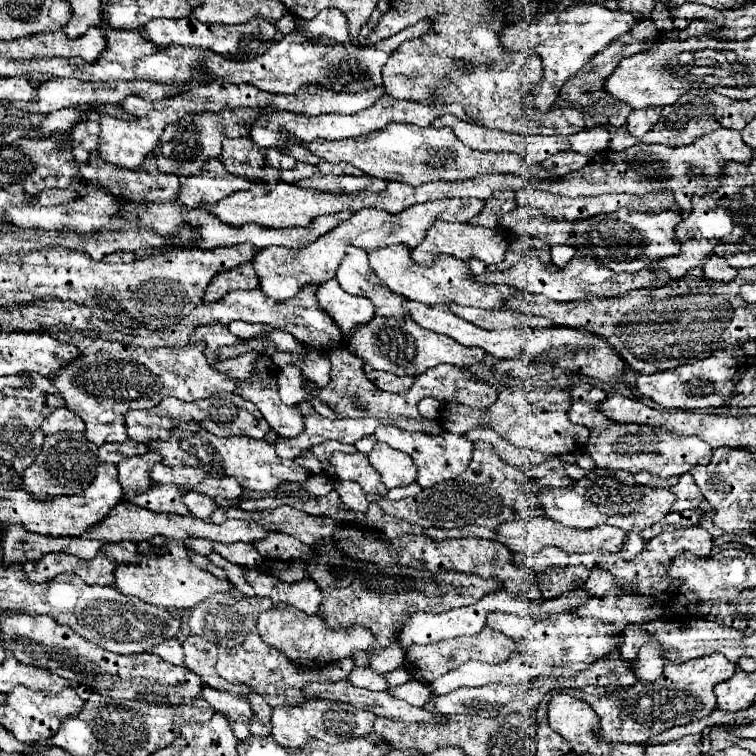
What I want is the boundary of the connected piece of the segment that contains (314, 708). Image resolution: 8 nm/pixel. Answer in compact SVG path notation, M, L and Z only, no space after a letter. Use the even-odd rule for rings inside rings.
M310 698L304 700L298 706L276 706L272 712L272 738L282 746L294 746L300 748L306 744L308 738L318 738L328 744L342 744L352 738L360 738L372 732L374 714L368 710L354 708L346 702L334 702L334 700L322 700L322 698Z

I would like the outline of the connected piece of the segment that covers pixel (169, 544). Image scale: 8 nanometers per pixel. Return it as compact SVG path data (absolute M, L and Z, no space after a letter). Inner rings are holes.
M156 534L148 542L138 542L138 564L118 564L114 570L114 588L122 592L124 596L132 596L138 600L144 600L148 604L156 604L162 608L194 608L198 602L206 600L206 596L214 592L232 592L234 596L242 598L242 594L228 582L228 580L218 580L210 572L200 570L192 564L188 558L188 550L182 540L168 540L166 536Z

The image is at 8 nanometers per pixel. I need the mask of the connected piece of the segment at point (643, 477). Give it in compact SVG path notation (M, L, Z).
M638 472L636 474L636 480L640 484L654 486L654 488L670 488L670 486L678 484L678 476L670 476L670 478L664 478L662 480L662 476L656 476L656 474L650 474L650 472Z

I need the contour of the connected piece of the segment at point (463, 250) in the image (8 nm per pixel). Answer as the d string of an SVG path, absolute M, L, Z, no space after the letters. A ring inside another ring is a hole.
M434 220L434 224L428 228L426 238L414 248L414 260L422 264L430 264L430 256L434 254L448 254L460 260L468 258L478 258L486 264L500 264L504 260L504 254L510 244L510 234L506 234L502 228L482 228L474 226L468 222L444 222L444 220Z

